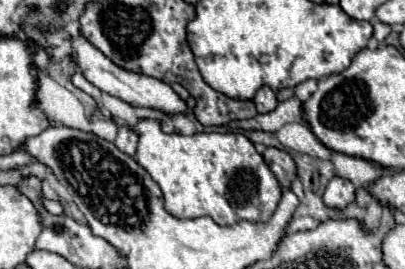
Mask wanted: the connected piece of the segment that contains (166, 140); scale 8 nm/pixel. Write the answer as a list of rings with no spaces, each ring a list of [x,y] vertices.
[[[138,119],[136,125],[132,125],[132,131],[138,135],[138,155],[136,161],[142,165],[148,175],[160,185],[164,195],[164,209],[180,219],[196,219],[202,215],[212,217],[218,225],[230,227],[240,221],[250,223],[264,223],[268,221],[282,197],[282,187],[276,181],[270,167],[266,167],[266,161],[262,155],[254,149],[254,145],[242,135],[242,133],[196,133],[192,137],[172,133],[166,135],[160,127],[160,119]]]

